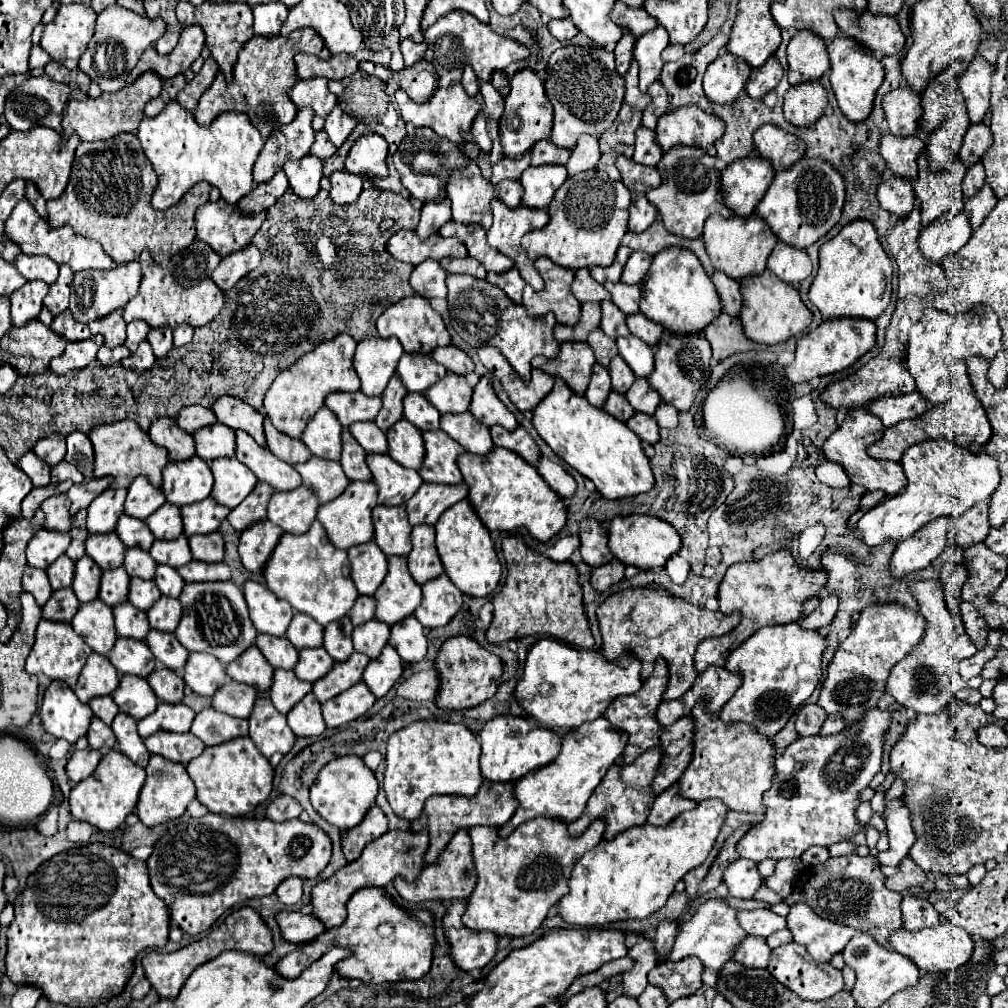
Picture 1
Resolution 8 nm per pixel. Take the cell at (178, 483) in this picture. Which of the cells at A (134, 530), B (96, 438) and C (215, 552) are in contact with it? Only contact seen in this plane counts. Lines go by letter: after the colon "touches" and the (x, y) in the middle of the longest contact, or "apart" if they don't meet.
A: apart
B: touches (161, 474)
C: apart

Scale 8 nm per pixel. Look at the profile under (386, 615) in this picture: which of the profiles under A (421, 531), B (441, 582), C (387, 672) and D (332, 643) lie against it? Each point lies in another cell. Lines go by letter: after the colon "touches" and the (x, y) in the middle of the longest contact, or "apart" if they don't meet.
A: touches (410, 573)
B: touches (420, 601)
C: apart
D: apart

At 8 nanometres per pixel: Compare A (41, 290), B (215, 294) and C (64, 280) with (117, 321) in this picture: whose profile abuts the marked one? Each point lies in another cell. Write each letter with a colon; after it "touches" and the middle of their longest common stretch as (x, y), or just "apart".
A: apart
B: touches (123, 316)
C: apart

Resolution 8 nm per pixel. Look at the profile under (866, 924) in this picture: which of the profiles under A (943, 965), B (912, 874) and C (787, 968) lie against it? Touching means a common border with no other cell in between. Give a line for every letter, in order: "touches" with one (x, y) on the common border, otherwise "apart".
A: touches (890, 937)
B: touches (890, 889)
C: apart

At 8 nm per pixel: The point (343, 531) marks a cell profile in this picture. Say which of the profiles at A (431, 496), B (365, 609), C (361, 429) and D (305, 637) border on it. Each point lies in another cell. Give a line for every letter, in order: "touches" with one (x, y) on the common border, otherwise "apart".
A: apart
B: apart
C: apart
D: apart

